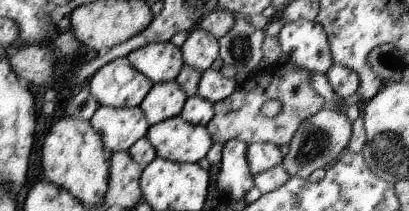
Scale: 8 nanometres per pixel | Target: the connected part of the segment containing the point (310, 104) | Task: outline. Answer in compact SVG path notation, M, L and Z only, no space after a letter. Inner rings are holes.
M278 63L271 64L268 68L261 71L249 74L248 79L242 82L236 90L224 100L215 102L214 105L214 118L205 126L212 136L214 143L220 142L222 145L226 144L229 140L238 139L245 142L247 145L252 143L274 143L279 147L283 144L289 144L292 140L296 130L299 129L300 124L304 120L308 120L314 114L318 114L322 110L322 106L326 100L312 87L312 72L307 68L284 68ZM266 100L280 100L282 110L280 114L276 114L274 118L266 118L260 114L260 108Z

